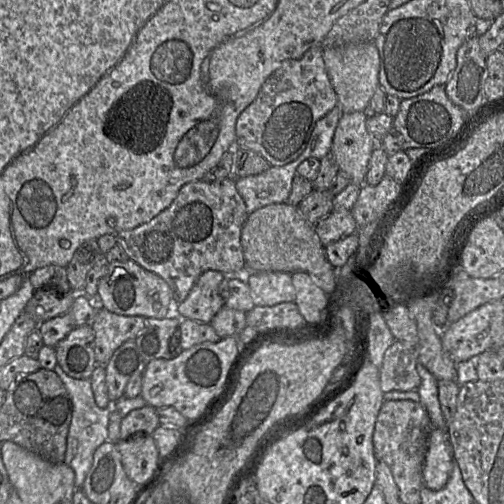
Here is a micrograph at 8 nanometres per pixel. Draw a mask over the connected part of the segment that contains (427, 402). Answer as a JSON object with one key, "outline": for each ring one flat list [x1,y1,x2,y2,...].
{"outline":[[419,362,416,365,416,369,421,378,421,384,417,389,420,395,420,403,429,415,431,427,447,430,447,422,438,399,438,380]]}

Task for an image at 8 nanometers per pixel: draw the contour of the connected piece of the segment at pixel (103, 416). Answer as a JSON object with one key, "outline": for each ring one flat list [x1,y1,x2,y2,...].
{"outline":[[60,365,53,371,66,386,73,403,71,424,67,435,67,448,64,464,71,467,75,473,75,488,80,489,92,465,95,450,108,440,108,424,110,408,97,406,89,379,75,379,67,375]]}

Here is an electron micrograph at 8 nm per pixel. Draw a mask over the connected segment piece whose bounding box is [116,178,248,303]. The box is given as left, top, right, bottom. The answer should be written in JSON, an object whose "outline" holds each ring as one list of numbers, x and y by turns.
{"outline":[[234,178,214,182,198,180,183,185,171,205,149,222,120,232,116,239,130,260,163,278,173,292,173,299,181,303,205,271,217,270,225,275,237,275,244,271,246,263,241,245,241,231,247,216,245,202,236,189]]}

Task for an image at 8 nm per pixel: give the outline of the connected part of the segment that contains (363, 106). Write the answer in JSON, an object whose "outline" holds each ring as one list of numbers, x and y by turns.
{"outline":[[356,42,323,48,323,59,342,112,367,111,370,99,379,86,380,56,374,42]]}

